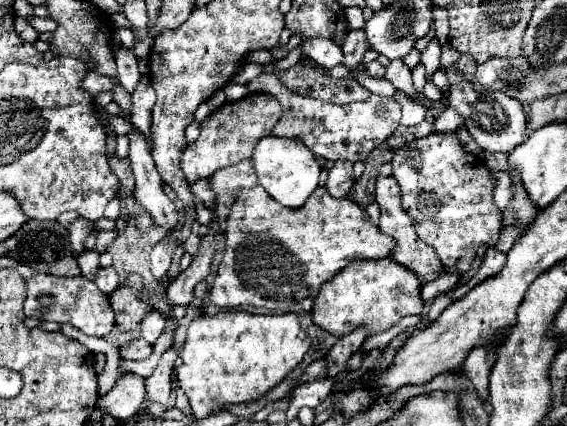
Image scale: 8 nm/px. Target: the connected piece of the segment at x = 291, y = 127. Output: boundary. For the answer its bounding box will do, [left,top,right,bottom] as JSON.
[248,73,400,161]

